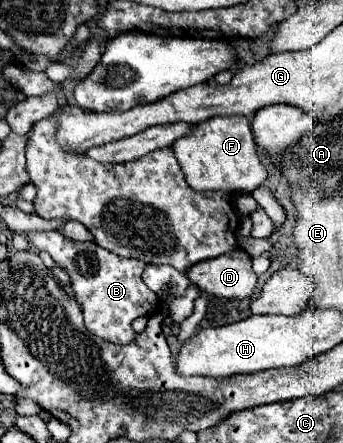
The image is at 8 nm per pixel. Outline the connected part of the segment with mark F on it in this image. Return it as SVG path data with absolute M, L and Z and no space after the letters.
M245 116L211 118L201 122L189 136L173 144L173 152L185 174L185 182L193 190L253 192L267 178L267 170L257 158L253 134Z

